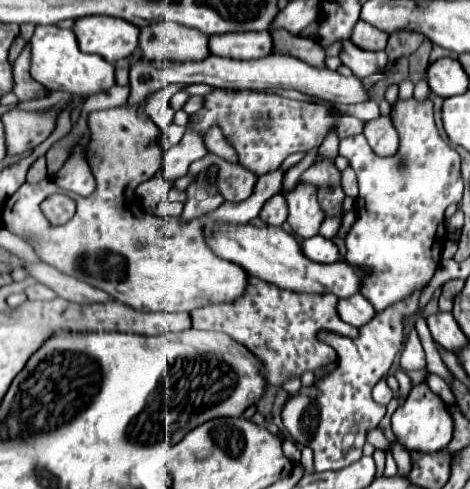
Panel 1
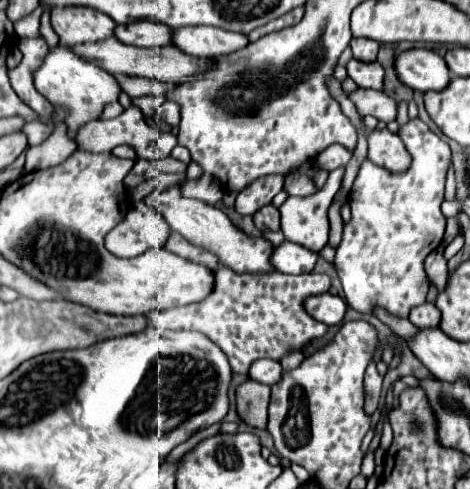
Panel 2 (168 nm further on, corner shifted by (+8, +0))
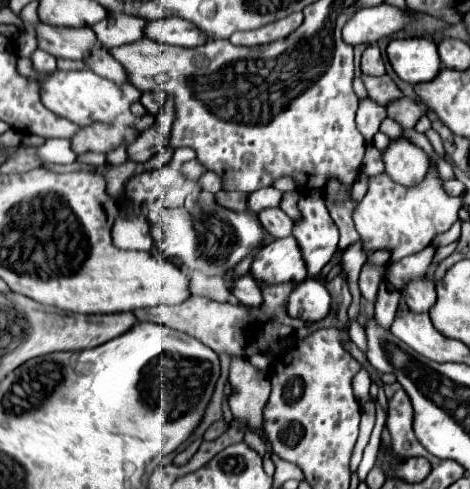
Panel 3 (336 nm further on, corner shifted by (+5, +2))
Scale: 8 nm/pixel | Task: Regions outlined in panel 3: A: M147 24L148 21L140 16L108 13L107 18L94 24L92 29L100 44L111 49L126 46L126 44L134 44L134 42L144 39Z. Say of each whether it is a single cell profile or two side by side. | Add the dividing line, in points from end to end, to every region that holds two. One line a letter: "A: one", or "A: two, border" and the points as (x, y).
A: one

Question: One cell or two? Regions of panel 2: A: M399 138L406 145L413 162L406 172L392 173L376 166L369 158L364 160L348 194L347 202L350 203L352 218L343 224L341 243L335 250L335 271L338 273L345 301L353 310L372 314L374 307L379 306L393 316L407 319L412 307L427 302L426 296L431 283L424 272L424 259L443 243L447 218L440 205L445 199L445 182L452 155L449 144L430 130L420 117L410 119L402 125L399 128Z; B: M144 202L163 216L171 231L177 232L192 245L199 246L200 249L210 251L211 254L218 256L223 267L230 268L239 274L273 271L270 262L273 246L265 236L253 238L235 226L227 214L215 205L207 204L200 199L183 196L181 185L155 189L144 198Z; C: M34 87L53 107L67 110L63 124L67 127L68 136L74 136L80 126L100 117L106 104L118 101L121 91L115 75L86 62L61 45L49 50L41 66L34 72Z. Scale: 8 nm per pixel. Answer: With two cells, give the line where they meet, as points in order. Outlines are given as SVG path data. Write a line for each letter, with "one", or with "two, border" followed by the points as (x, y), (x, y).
A: one
B: one
C: one

